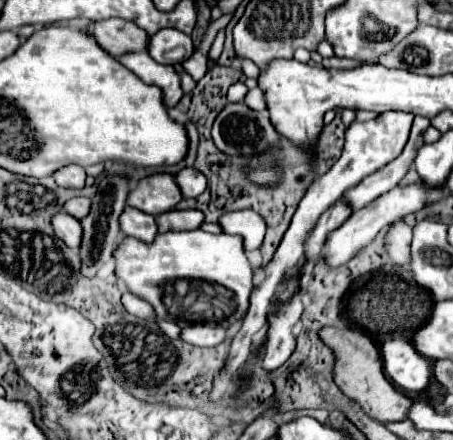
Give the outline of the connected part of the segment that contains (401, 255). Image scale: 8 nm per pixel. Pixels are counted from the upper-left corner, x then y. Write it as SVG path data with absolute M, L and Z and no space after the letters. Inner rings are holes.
M394 221L384 237L384 249L394 265L406 267L410 263L410 241L412 241L412 227L404 221Z

